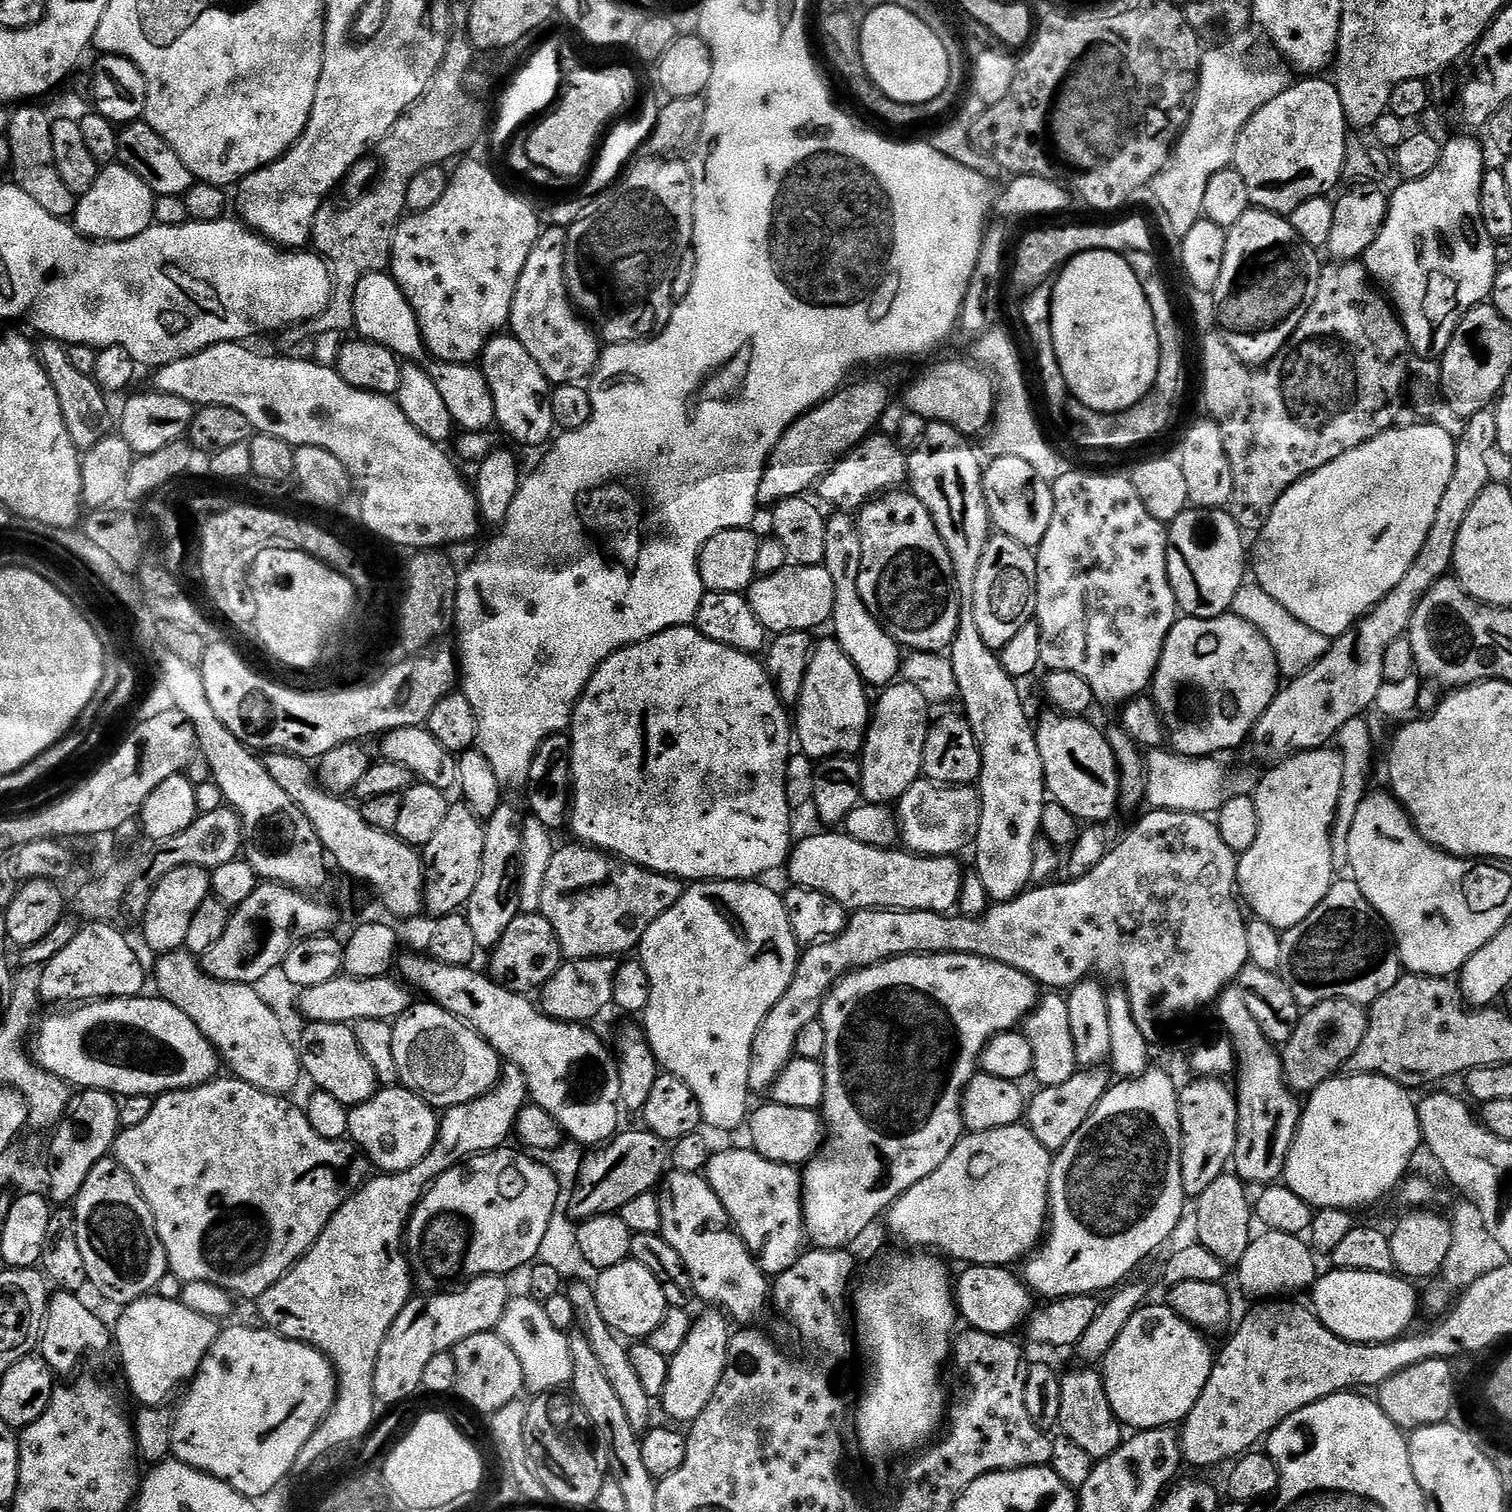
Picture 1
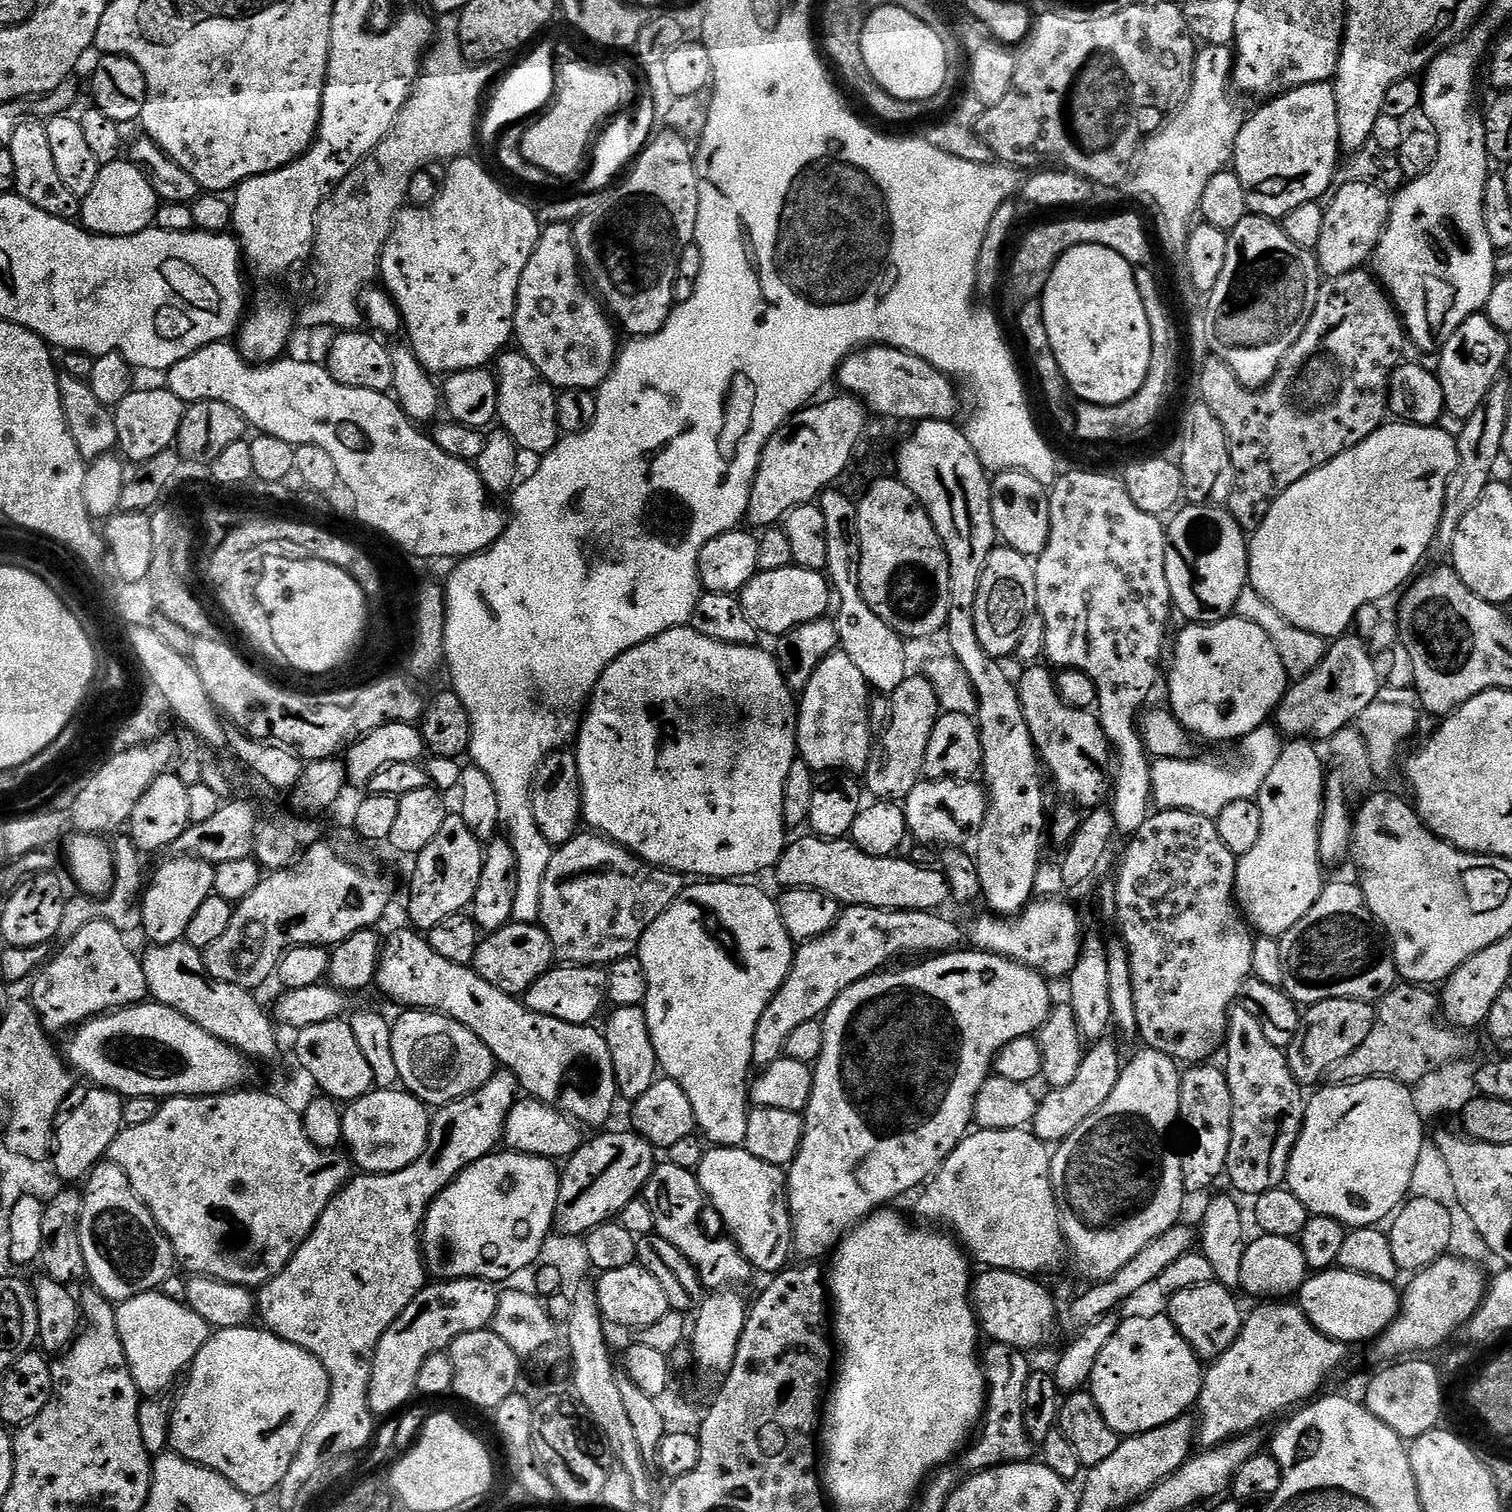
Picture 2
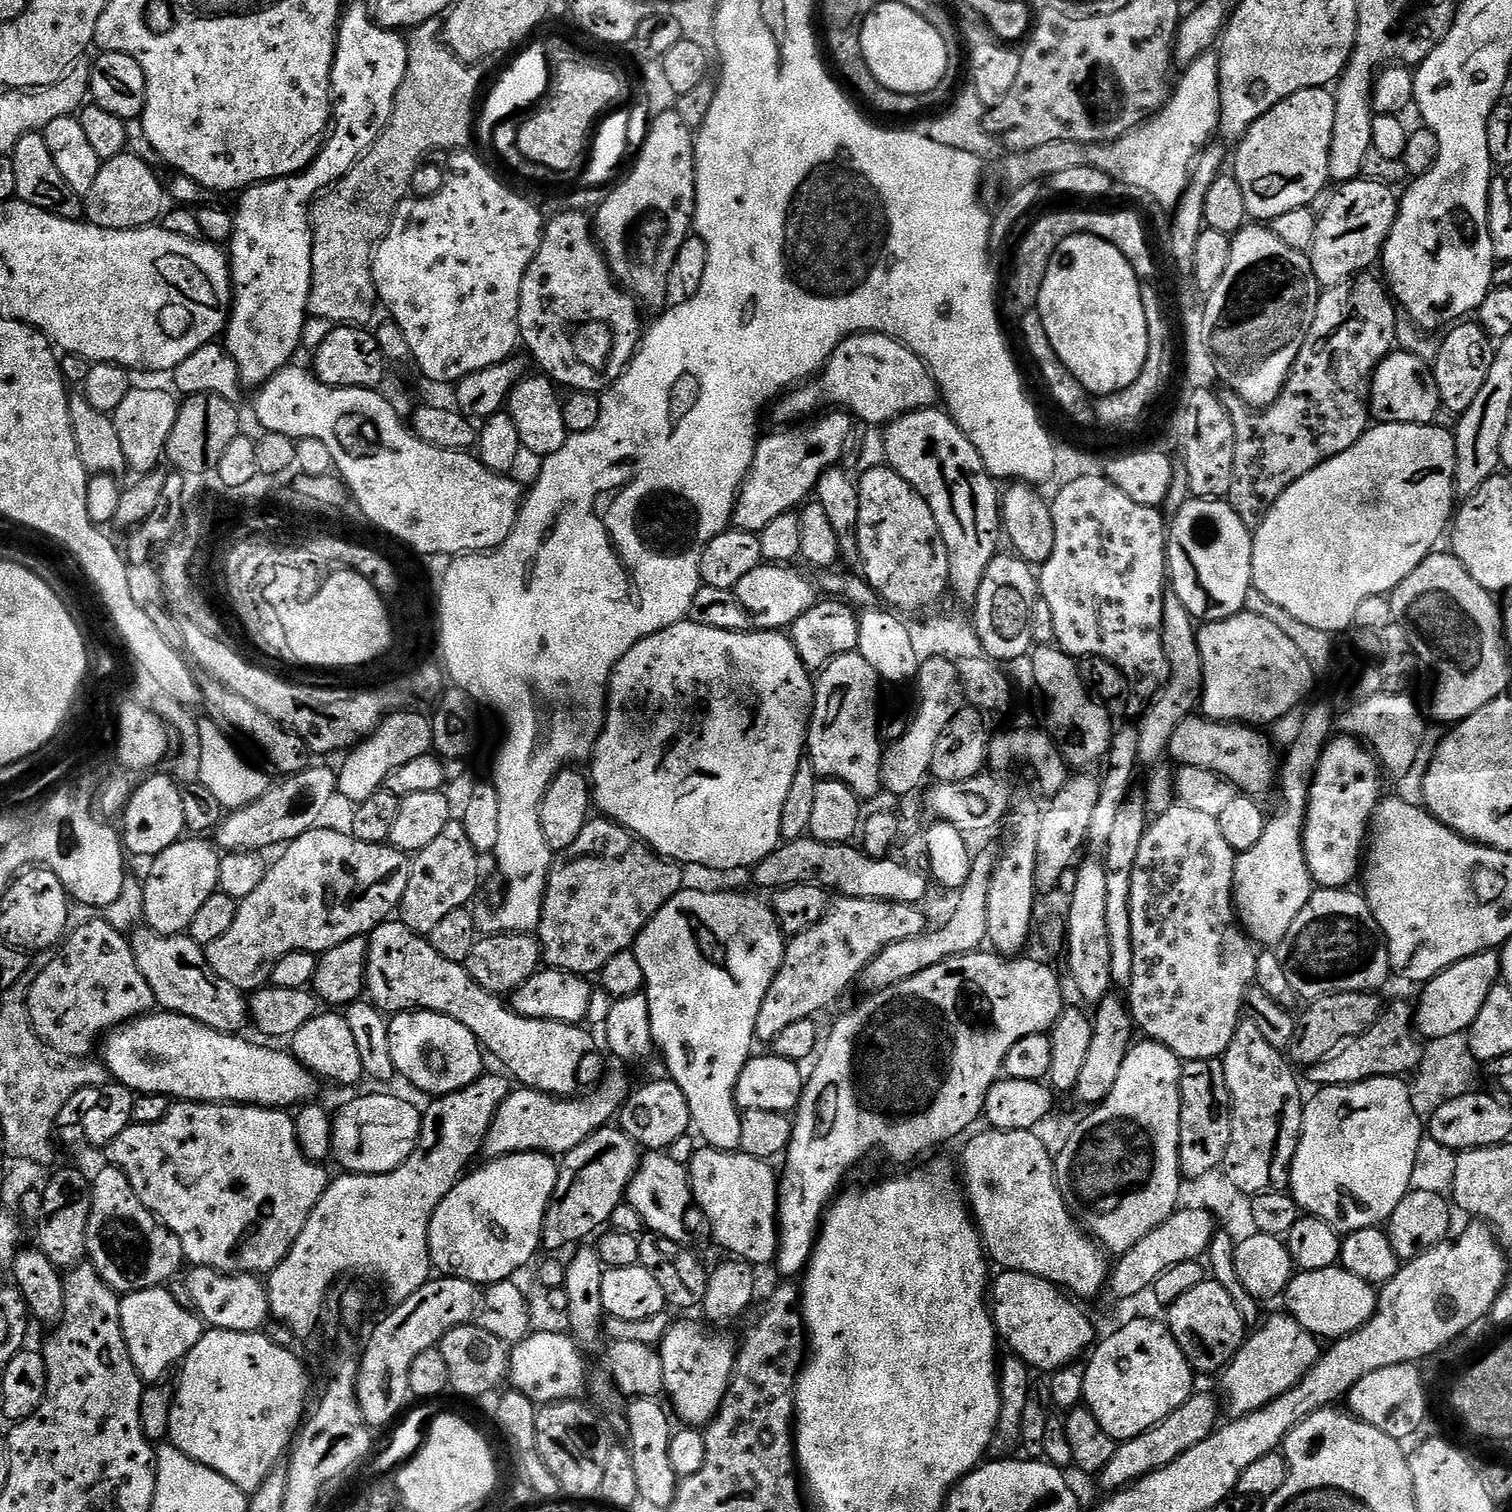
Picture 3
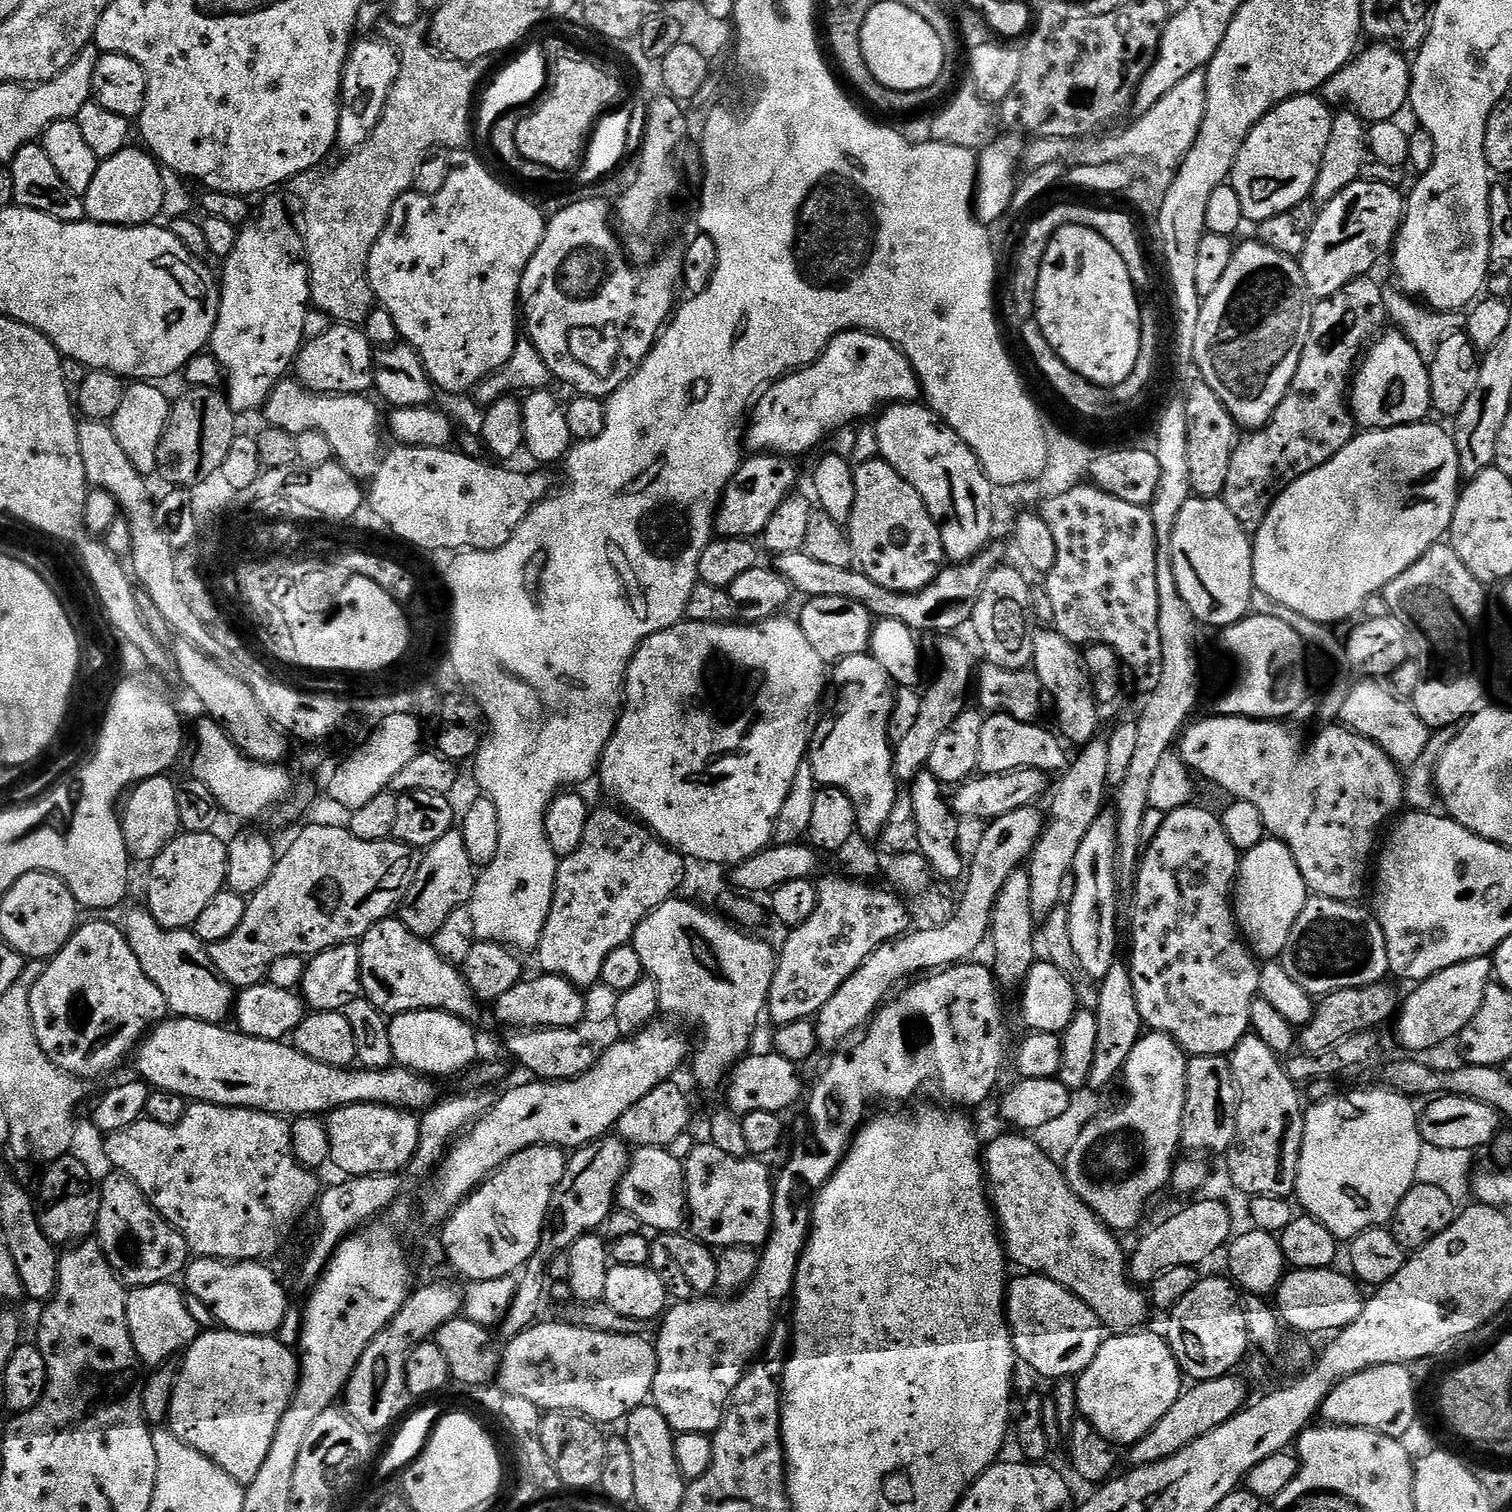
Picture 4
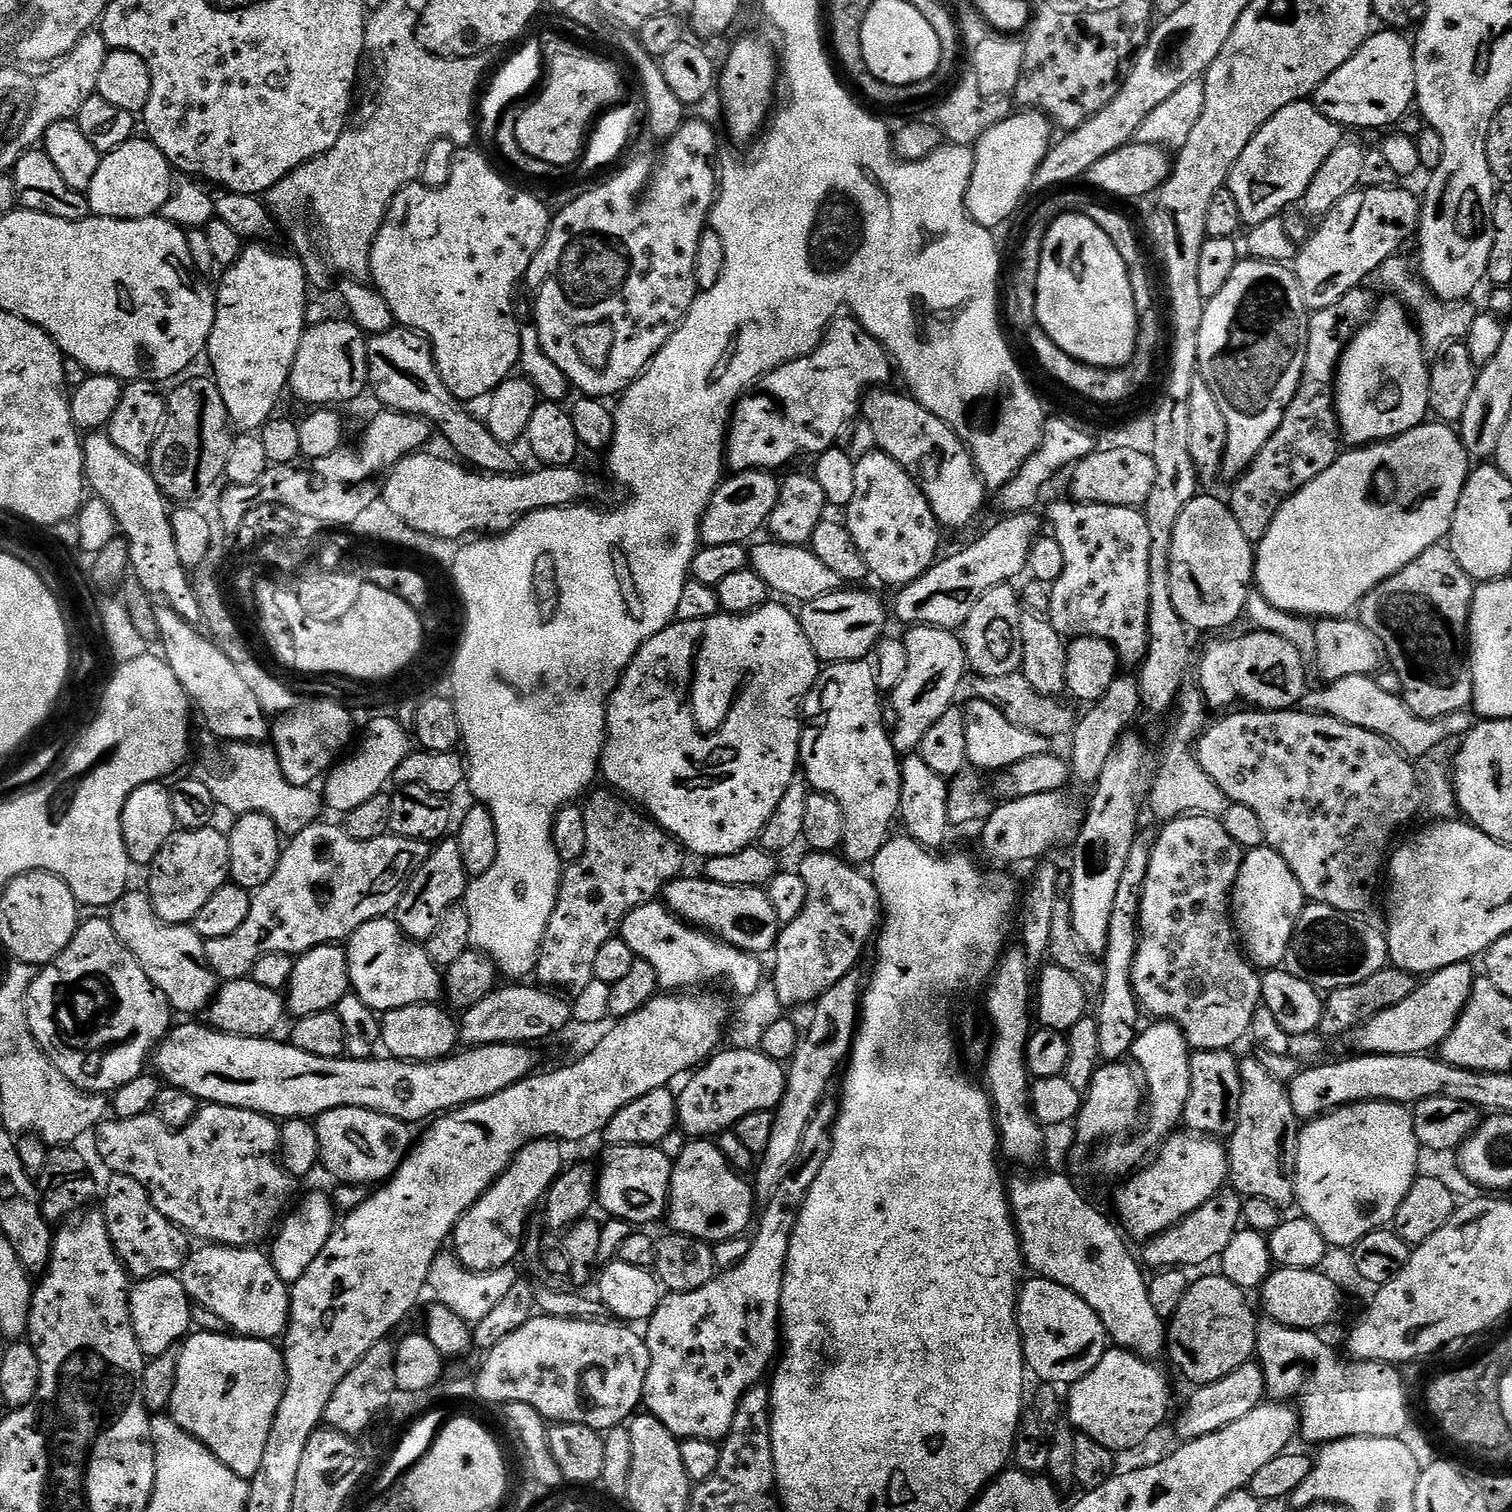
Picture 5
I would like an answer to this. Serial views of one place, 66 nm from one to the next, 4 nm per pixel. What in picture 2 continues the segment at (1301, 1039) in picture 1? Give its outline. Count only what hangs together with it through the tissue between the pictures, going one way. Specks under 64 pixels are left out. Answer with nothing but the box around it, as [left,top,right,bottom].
[1286,998,1376,1086]

